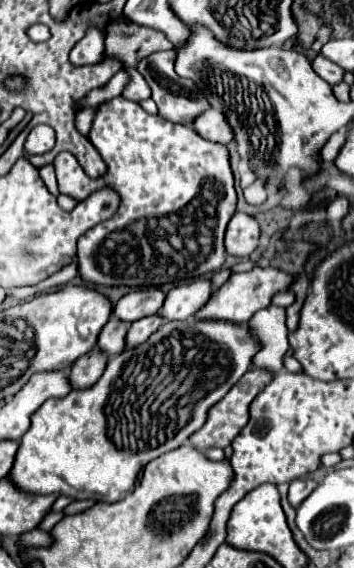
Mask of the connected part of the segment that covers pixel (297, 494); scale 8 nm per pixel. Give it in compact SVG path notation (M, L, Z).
M295 479L295 481L291 481L289 483L289 503L293 507L299 507L303 503L303 499L307 499L313 493L315 487L317 487L317 483L311 481L311 479Z

